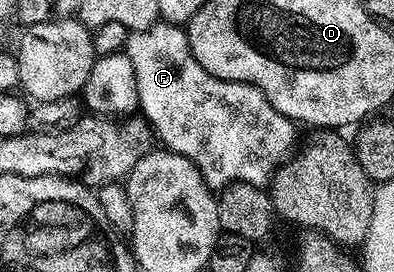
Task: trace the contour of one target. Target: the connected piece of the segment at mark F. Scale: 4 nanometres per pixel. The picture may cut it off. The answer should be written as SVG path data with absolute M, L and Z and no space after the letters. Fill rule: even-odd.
M157 21L153 27L129 34L126 54L134 65L138 81L139 110L148 120L155 138L165 148L186 157L199 169L206 186L223 189L231 183L249 183L252 187L271 184L275 174L289 162L296 147L297 124L287 119L256 87L248 83L235 83L219 79L202 69L188 44L188 32L183 26L167 21Z

